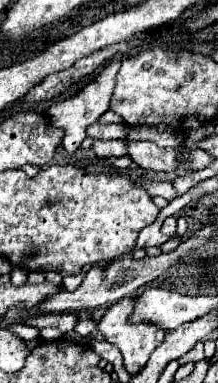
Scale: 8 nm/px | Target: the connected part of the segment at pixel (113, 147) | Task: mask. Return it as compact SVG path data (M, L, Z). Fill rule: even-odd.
M94 141L92 145L92 151L98 159L104 159L104 157L120 157L124 155L126 147L122 141Z

